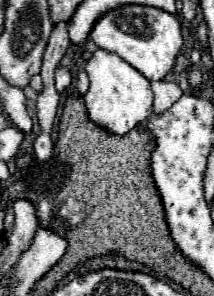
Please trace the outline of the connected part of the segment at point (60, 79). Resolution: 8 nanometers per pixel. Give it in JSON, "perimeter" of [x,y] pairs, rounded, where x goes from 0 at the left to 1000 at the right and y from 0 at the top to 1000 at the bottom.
{"perimeter":[[[280,230],[280,236],[257,240],[257,253],[262,253],[262,304],[271,304],[271,311],[308,304],[308,297],[327,291],[327,277],[336,277],[336,243],[318,243],[308,230]]]}

